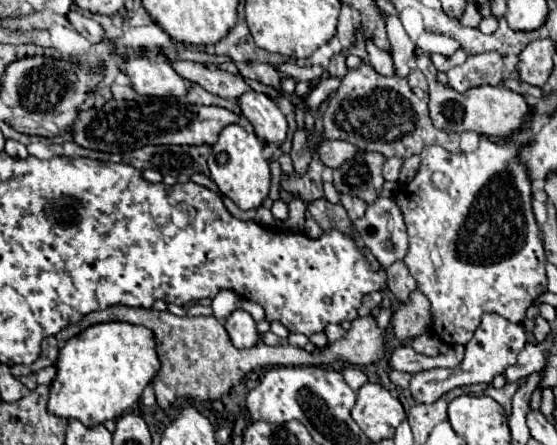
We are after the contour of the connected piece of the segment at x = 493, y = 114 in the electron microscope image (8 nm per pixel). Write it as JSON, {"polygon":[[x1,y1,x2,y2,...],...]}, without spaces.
{"polygon":[[415,48,415,62,417,68,425,74,429,80,429,112,437,128,451,130,451,132,479,132,483,136,509,136,525,124,527,116,531,114,531,106,525,102,525,98,505,86,477,86,463,94,455,92,449,86,443,86,437,82,435,66,429,60,429,54,425,54,421,48]]}

